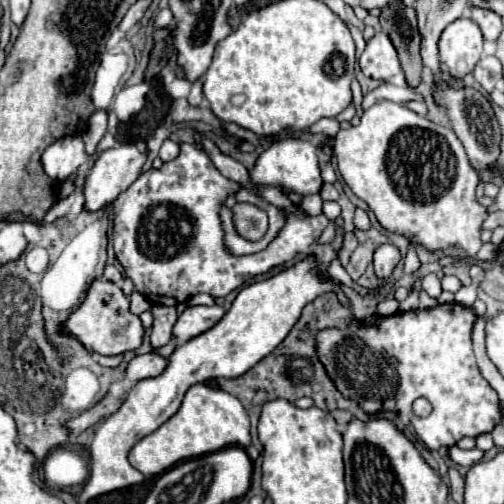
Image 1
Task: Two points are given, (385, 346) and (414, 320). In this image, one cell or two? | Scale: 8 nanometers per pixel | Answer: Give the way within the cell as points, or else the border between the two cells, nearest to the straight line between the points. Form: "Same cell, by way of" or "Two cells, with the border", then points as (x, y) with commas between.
Same cell, by way of (412, 328)

